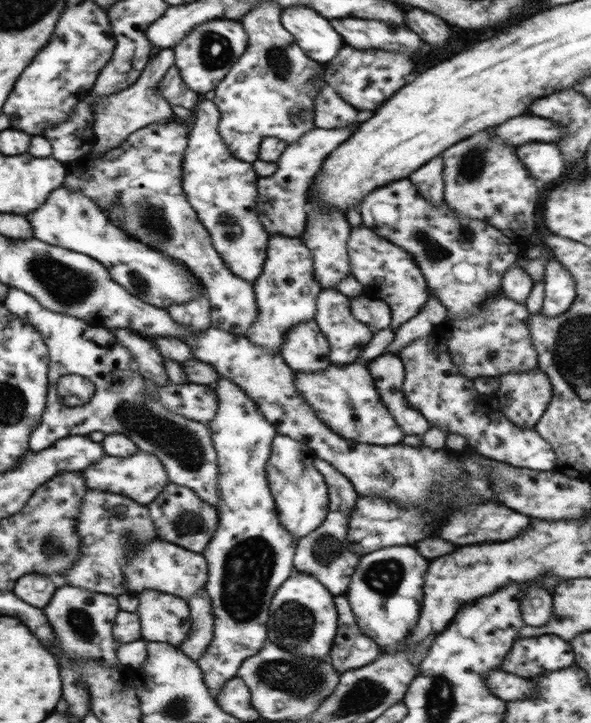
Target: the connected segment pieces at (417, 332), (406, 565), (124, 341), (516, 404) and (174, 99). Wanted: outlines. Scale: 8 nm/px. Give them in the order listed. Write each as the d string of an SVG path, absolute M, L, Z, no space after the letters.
M430 292L428 300L419 313L395 330L396 336L385 353L397 355L404 345L431 334L437 325L446 323L447 316L448 309Z
M414 545L389 546L375 550L370 554L361 555L345 595L360 630L380 648L396 650L397 646L415 628L423 603L424 574L428 572L428 567L428 560L418 554L418 549Z
M110 329L115 339L138 362L138 372L148 380L160 386L170 383L169 376L165 371L164 358L161 352L147 341L144 336L128 329Z
M537 367L534 370L514 370L508 374L503 374L499 379L501 383L497 393L500 404L502 404L500 408L502 414L519 428L534 429L546 411L550 400L552 400L553 388L548 375Z
M176 65L171 66L160 79L159 91L171 106L183 106L193 111L200 102L200 93L194 92L186 86Z

